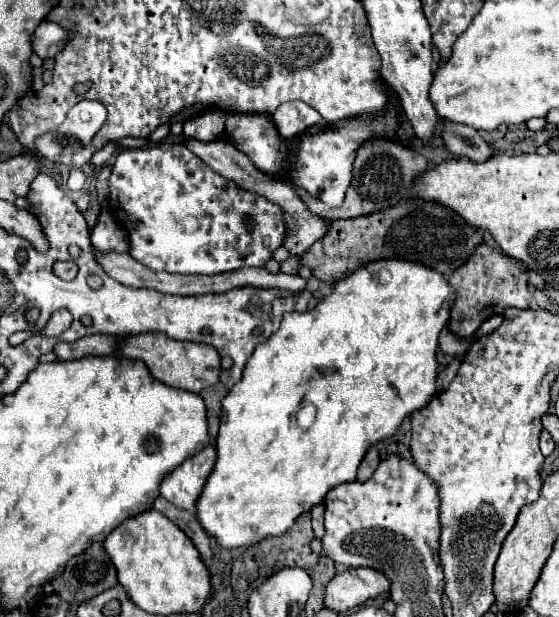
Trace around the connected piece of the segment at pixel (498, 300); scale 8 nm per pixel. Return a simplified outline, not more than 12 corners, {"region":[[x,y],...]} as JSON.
{"region":[[487,243],[449,279],[449,329],[473,337],[505,307],[527,309],[529,271]]}

